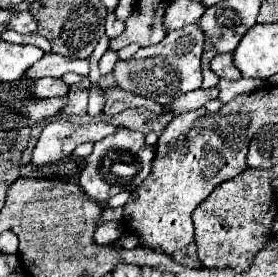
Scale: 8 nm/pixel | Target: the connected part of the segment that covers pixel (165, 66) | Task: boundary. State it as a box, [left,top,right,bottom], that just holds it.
[114,23,204,105]

